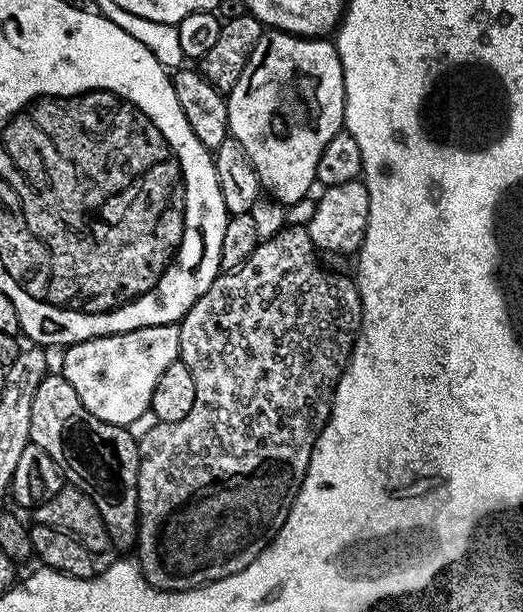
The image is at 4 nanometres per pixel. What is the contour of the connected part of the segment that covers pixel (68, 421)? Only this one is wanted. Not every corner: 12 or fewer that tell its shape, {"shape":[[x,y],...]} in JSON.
{"shape":[[60,372],[32,396],[33,445],[96,504],[138,540],[138,444]]}

